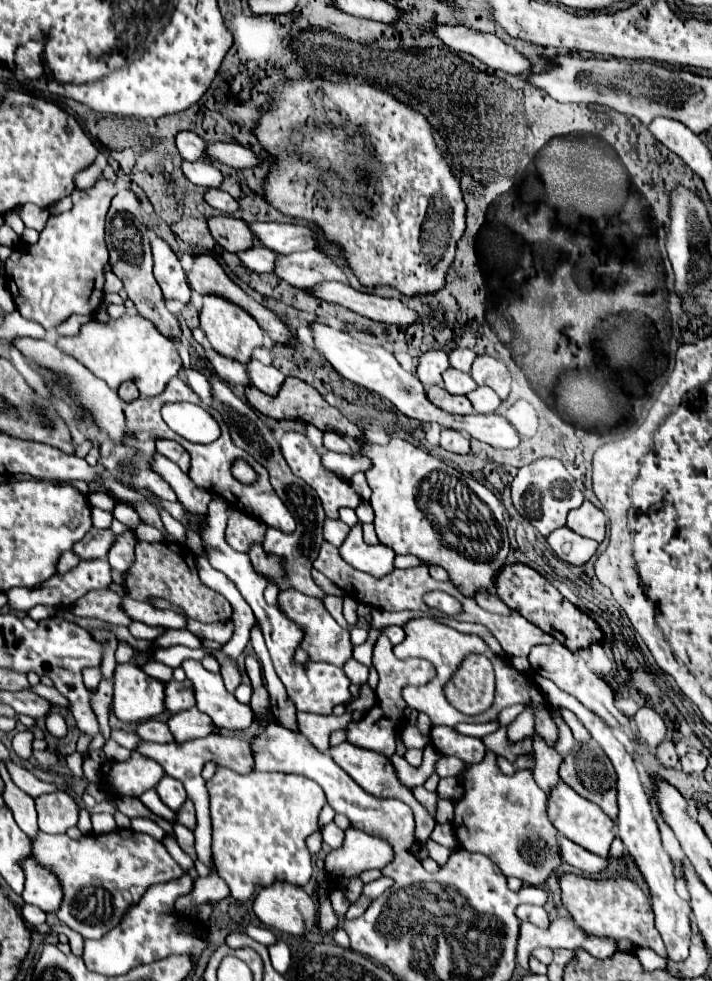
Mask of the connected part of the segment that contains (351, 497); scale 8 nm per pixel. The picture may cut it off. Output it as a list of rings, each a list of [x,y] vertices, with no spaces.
[[[284,432],[284,436],[280,438],[280,450],[282,450],[282,456],[288,462],[290,470],[316,490],[316,494],[322,500],[322,506],[324,506],[324,512],[326,512],[328,518],[338,518],[338,508],[342,508],[342,506],[356,508],[362,502],[360,494],[352,488],[350,482],[346,482],[338,474],[334,474],[328,468],[324,468],[320,454],[316,452],[316,448],[308,440],[308,436],[304,436],[302,432]]]

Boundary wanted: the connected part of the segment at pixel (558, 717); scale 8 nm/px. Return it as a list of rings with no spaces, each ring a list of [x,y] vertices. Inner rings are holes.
[[[552,710],[552,718],[554,718],[554,722],[558,722],[558,742],[554,744],[554,750],[560,752],[562,756],[566,756],[566,754],[576,746],[574,736],[572,736],[570,728],[566,726],[566,722],[564,722],[564,718],[562,718],[562,714],[560,714],[560,710]]]

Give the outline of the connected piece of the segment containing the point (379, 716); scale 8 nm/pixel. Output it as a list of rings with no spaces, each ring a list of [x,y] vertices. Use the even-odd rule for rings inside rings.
[[[378,636],[376,644],[374,644],[374,654],[372,654],[372,664],[378,670],[378,686],[376,686],[376,706],[372,706],[362,722],[354,722],[348,724],[348,732],[346,732],[346,740],[374,750],[386,758],[390,758],[396,752],[396,736],[400,726],[404,724],[404,712],[406,712],[406,702],[402,698],[402,690],[404,686],[418,686],[426,684],[435,676],[435,669],[433,665],[422,658],[409,658],[407,660],[398,660],[393,653],[393,644],[386,638],[386,636]]]

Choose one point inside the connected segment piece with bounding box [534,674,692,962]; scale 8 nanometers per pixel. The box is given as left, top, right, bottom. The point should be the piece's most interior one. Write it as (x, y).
(637, 827)

